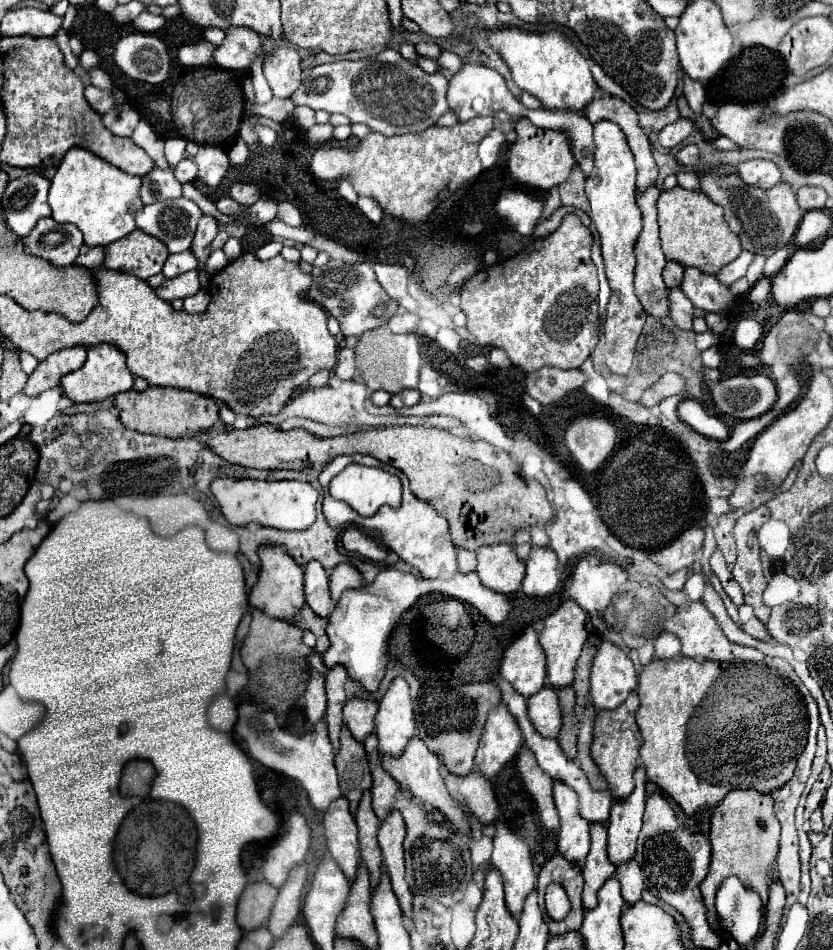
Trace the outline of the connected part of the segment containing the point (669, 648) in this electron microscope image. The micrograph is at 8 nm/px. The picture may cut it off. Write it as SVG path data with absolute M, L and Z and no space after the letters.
M662 632L656 638L656 650L654 650L654 658L666 660L666 658L676 658L680 654L680 640L670 634L670 632Z

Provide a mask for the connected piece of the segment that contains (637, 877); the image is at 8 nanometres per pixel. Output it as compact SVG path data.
M626 862L616 868L618 880L622 884L622 898L626 900L628 906L634 906L636 902L642 900L642 890L644 890L644 878L642 870L636 862Z

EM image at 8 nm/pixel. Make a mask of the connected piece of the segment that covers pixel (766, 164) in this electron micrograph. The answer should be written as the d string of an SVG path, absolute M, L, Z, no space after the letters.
M746 160L738 166L738 176L748 186L756 186L764 190L776 186L782 180L778 166L770 160Z

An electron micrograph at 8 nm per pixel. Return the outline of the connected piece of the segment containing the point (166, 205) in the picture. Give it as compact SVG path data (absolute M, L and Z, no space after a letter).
M188 198L162 200L136 212L136 226L160 238L170 254L188 250L202 210Z

